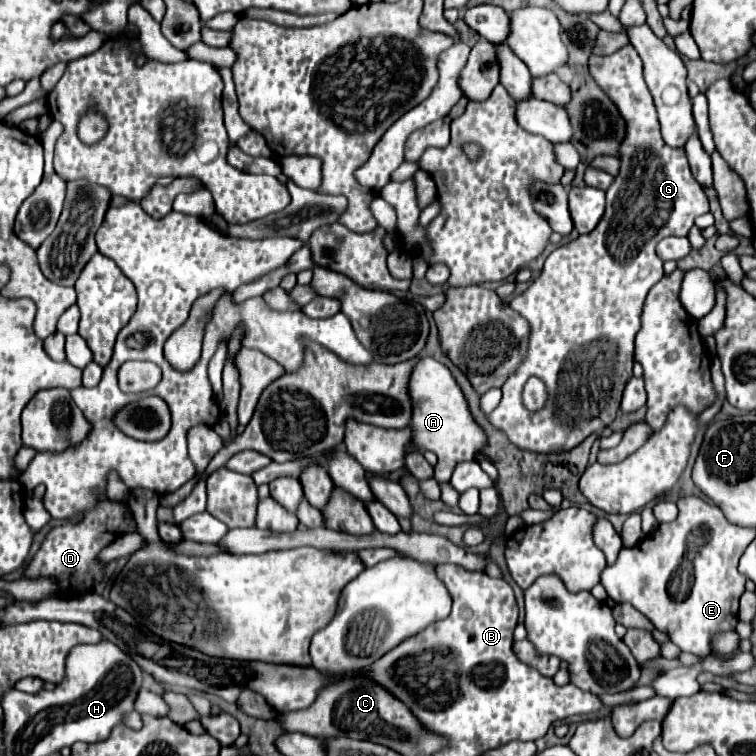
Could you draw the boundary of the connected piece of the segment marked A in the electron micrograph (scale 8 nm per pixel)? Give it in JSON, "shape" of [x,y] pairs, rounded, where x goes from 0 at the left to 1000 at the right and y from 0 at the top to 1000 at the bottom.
{"shape":[[[556,471],[548,481],[548,495],[542,495],[542,526],[548,532],[542,556],[542,585],[550,595],[569,595],[579,603],[579,614],[574,616],[574,635],[593,638],[606,611],[624,608],[630,601],[638,598],[643,577],[622,550],[616,526],[598,500],[595,489],[569,471]]]}

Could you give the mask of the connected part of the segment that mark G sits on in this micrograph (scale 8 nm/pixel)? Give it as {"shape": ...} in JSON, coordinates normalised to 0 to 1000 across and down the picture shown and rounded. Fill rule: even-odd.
{"shape":[[[828,58],[825,63],[820,63],[817,69],[807,71],[807,74],[783,74],[780,82],[778,82],[778,90],[780,90],[780,98],[783,103],[791,108],[791,114],[802,122],[802,127],[817,140],[825,161],[828,161],[828,183],[823,185],[823,198],[817,198],[817,206],[820,206],[820,228],[817,233],[812,235],[812,241],[807,243],[807,251],[802,251],[802,280],[796,286],[796,291],[791,294],[791,299],[780,307],[780,310],[772,310],[772,312],[765,312],[762,317],[746,323],[746,325],[738,325],[720,347],[720,354],[714,360],[714,365],[690,386],[690,389],[683,389],[677,397],[675,397],[675,405],[690,415],[698,426],[701,426],[701,458],[698,458],[698,471],[696,476],[688,481],[688,487],[683,487],[680,495],[672,497],[669,508],[664,511],[664,532],[661,537],[646,548],[646,558],[659,566],[661,571],[667,571],[672,577],[672,582],[690,593],[690,595],[701,595],[701,598],[746,598],[746,595],[757,595],[759,590],[765,590],[772,579],[778,579],[780,574],[786,571],[794,571],[796,566],[802,566],[804,561],[812,558],[815,548],[817,548],[817,540],[820,540],[820,529],[823,529],[823,516],[828,511],[828,505],[836,500],[836,481],[839,481],[839,444],[841,439],[847,437],[847,415],[849,415],[849,405],[852,405],[852,394],[857,389],[857,384],[878,365],[878,357],[876,357],[876,344],[868,339],[868,323],[881,315],[881,312],[907,312],[913,307],[913,302],[918,299],[918,291],[921,286],[926,283],[934,283],[939,278],[937,272],[937,262],[929,251],[929,246],[918,238],[915,228],[913,228],[913,220],[910,220],[910,209],[907,209],[907,201],[905,198],[892,198],[886,196],[876,180],[873,180],[873,164],[870,164],[870,153],[868,153],[868,143],[865,143],[865,135],[862,135],[862,124],[852,108],[852,98],[849,98],[849,79],[844,74],[844,69],[839,66],[836,58]],[[701,497],[709,497],[714,500],[720,508],[722,508],[722,516],[725,516],[725,529],[720,534],[717,542],[712,545],[701,545],[693,534],[690,534],[690,513],[696,508],[696,503]]]}

